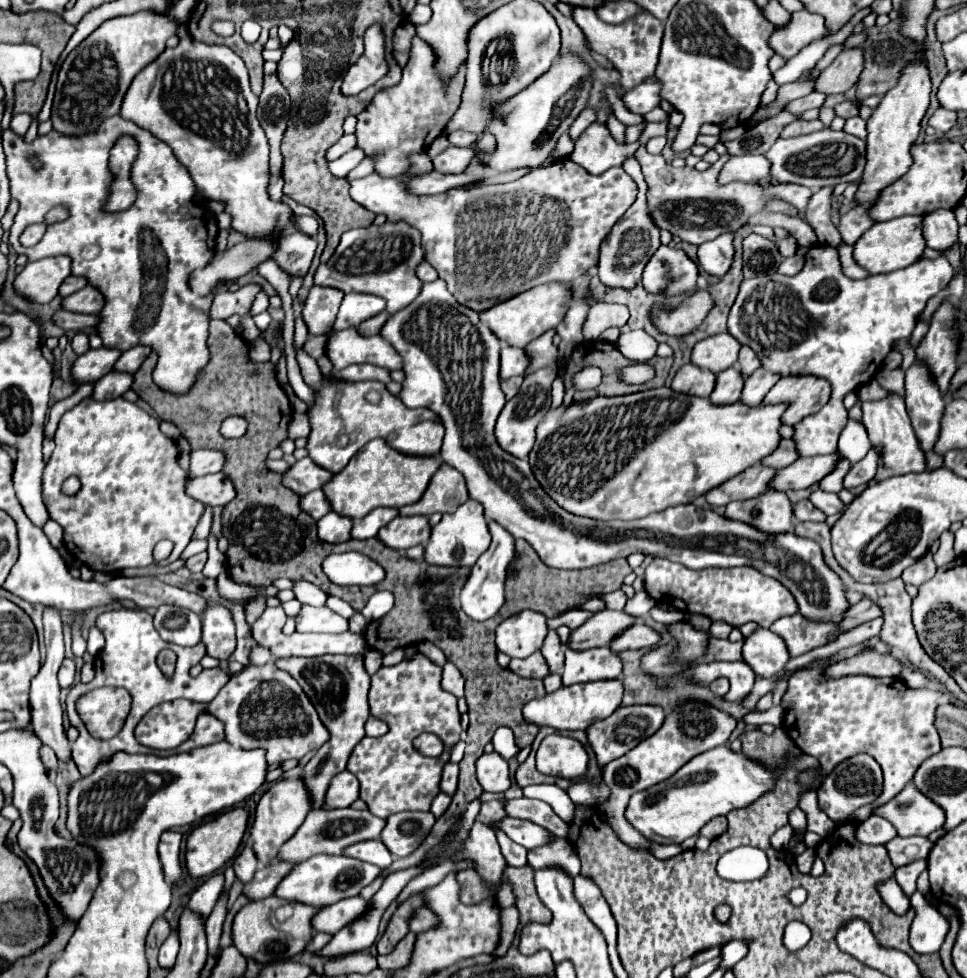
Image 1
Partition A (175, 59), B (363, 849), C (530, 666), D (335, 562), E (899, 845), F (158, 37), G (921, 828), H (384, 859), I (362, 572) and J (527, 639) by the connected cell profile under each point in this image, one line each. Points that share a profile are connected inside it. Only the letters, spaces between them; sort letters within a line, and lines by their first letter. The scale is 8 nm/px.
A
B H
C
D I
E
F
G
J

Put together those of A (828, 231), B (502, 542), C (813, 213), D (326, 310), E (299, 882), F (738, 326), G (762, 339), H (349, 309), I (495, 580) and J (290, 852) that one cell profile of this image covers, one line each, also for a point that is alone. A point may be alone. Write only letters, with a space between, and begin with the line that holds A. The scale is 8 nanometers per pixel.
A C
B I
D
E
F G
H
J

